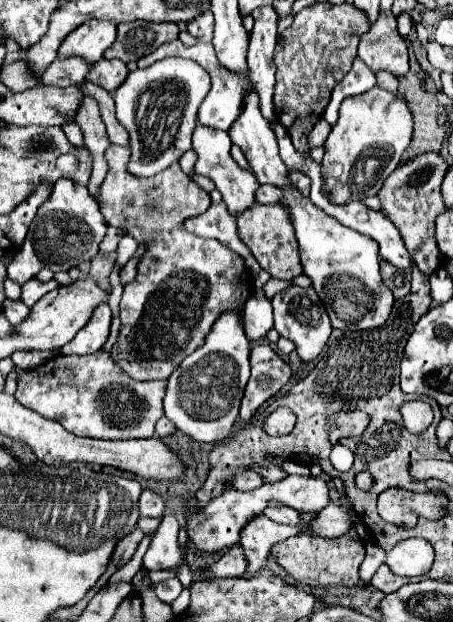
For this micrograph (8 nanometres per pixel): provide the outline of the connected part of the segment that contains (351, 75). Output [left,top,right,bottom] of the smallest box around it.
[324,58,376,124]

